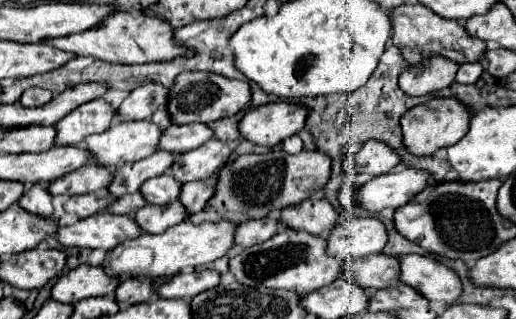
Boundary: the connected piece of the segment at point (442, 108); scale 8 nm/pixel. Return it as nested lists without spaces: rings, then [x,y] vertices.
[[[432,98],[426,104],[410,108],[400,118],[402,144],[414,156],[434,156],[440,152],[440,148],[456,144],[462,136],[466,136],[468,122],[470,122],[468,108],[460,100],[456,100],[456,98]]]

